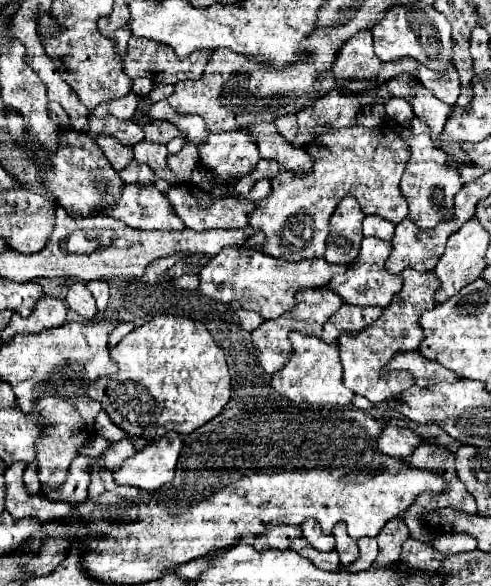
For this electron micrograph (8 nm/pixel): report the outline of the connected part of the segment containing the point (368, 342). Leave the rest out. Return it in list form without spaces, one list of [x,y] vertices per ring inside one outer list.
[[[403,270],[403,288],[393,296],[391,304],[383,308],[383,314],[363,328],[357,334],[343,332],[339,336],[339,356],[343,364],[343,384],[353,390],[359,396],[365,396],[369,402],[385,402],[397,392],[405,392],[409,384],[415,384],[413,376],[409,372],[385,372],[383,364],[389,364],[389,360],[397,352],[405,350],[417,350],[417,344],[423,340],[423,328],[419,324],[419,318],[425,310],[431,310],[435,306],[435,290],[439,288],[439,280],[433,272],[417,272],[417,270]]]

